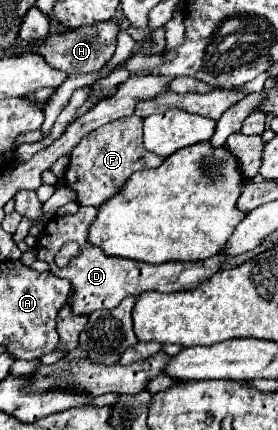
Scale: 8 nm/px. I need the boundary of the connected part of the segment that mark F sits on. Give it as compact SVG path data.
M127 116L97 128L75 146L65 172L65 184L77 192L77 202L81 206L101 206L125 186L131 174L145 168L157 168L161 162L163 156L157 156L143 146L143 118Z

